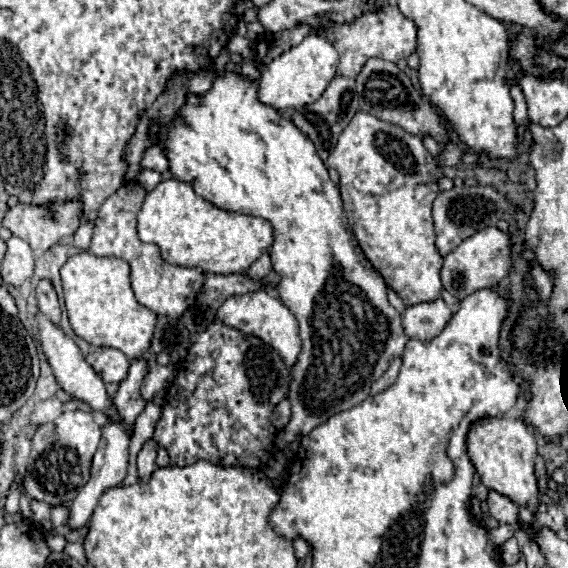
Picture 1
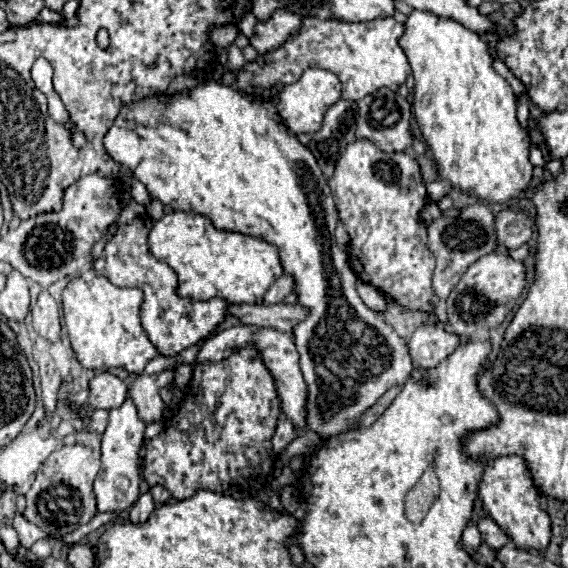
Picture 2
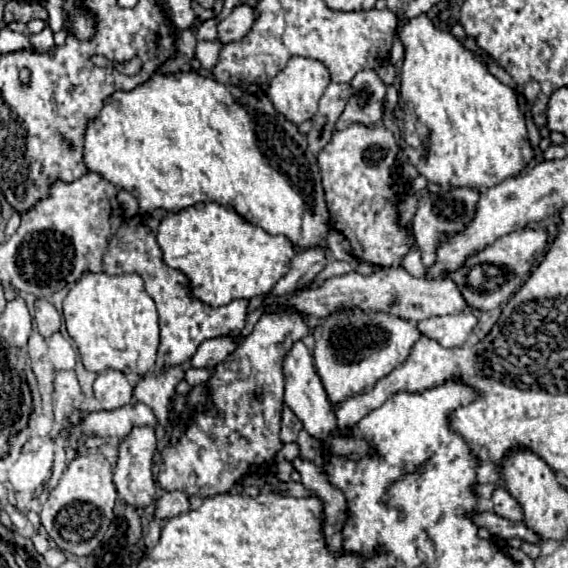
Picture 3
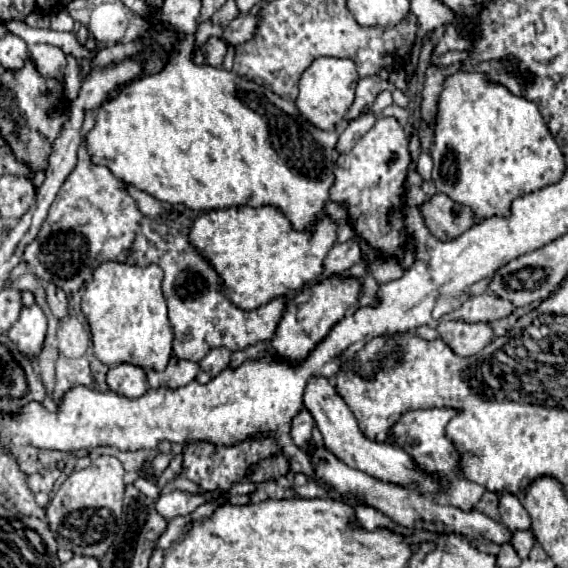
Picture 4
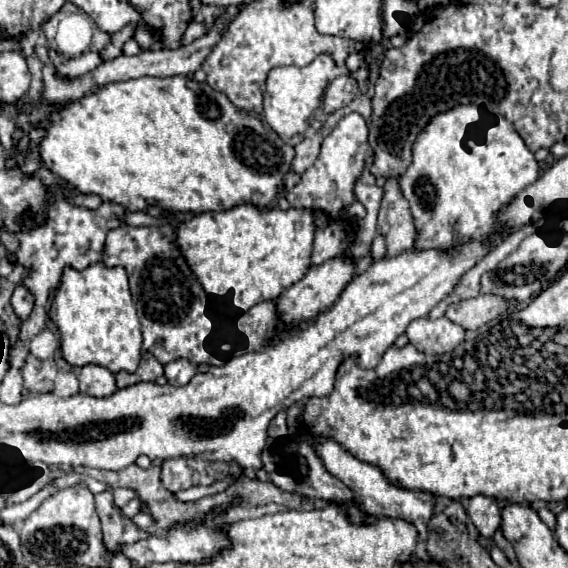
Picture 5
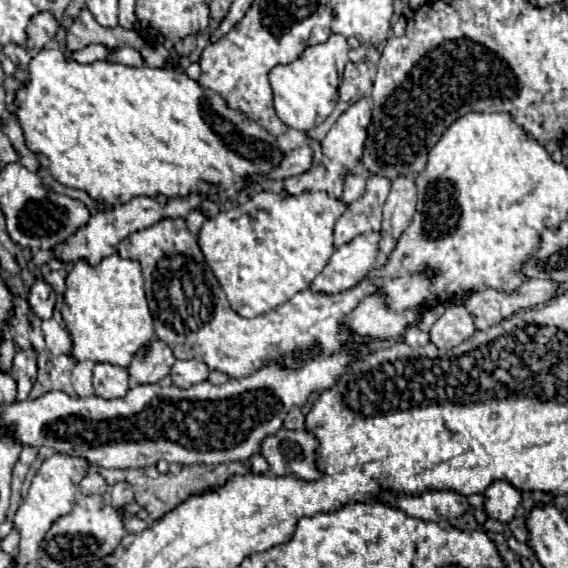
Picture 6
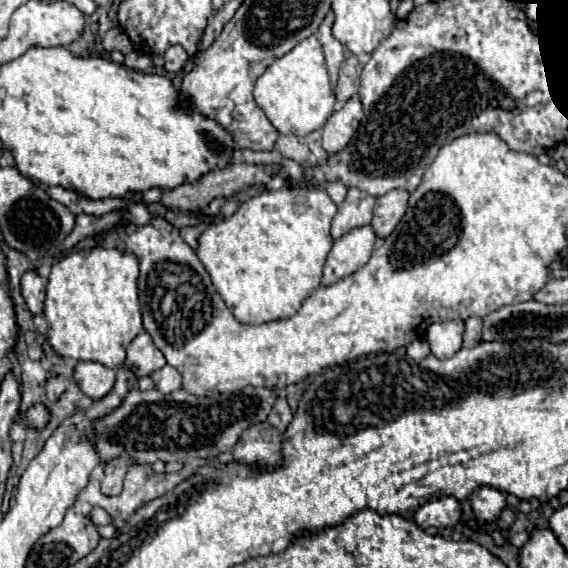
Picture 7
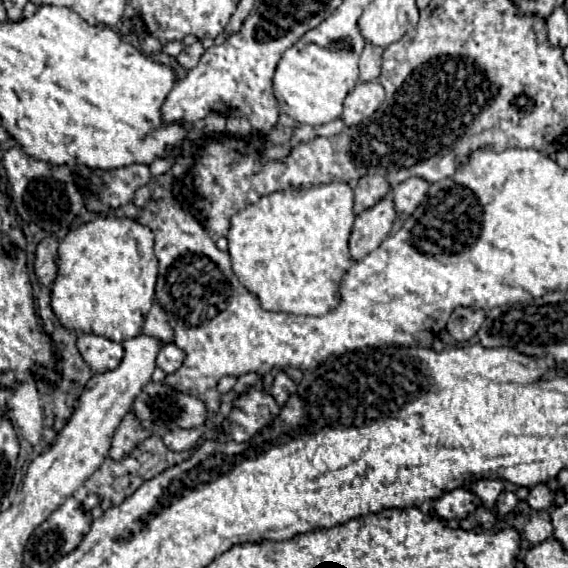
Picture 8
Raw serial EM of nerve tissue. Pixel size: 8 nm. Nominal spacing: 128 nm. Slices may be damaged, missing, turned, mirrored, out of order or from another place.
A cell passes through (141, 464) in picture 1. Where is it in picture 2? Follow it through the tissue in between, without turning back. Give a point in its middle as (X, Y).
(141, 509)

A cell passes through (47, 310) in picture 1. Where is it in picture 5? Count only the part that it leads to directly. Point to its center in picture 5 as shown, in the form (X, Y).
(22, 300)

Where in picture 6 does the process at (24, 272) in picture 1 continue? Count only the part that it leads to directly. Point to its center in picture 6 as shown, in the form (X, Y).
(4, 389)

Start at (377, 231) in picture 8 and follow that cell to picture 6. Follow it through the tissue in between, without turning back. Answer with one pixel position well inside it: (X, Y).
(349, 263)

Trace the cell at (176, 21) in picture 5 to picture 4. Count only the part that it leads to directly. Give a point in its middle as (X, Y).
(216, 51)

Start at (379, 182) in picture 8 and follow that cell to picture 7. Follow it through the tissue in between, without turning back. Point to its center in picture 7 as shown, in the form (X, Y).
(355, 212)

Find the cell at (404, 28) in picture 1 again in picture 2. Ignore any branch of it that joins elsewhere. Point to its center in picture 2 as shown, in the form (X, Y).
(367, 57)

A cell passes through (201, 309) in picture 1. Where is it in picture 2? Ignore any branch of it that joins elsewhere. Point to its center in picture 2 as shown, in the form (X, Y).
(282, 317)

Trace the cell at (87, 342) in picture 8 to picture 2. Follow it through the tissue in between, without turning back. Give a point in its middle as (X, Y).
(106, 392)

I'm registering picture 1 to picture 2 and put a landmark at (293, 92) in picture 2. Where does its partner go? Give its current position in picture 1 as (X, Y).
(290, 62)

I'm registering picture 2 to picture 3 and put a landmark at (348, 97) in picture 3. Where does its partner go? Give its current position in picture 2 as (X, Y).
(361, 107)

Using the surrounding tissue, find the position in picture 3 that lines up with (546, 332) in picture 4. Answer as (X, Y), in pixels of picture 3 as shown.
(528, 319)

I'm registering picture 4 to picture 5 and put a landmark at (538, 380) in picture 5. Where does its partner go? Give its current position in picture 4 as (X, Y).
(566, 375)

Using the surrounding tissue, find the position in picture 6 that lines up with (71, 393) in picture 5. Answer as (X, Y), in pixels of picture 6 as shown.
(87, 397)

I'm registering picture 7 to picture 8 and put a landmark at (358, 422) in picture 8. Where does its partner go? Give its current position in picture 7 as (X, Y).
(349, 432)

